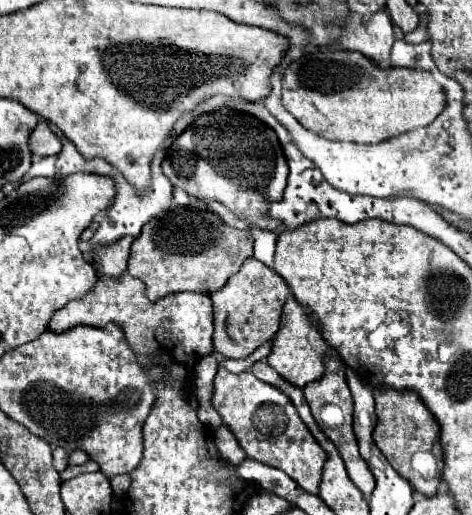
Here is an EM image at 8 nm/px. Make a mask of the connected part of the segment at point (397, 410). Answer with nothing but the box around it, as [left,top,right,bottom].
[373,388,443,496]

